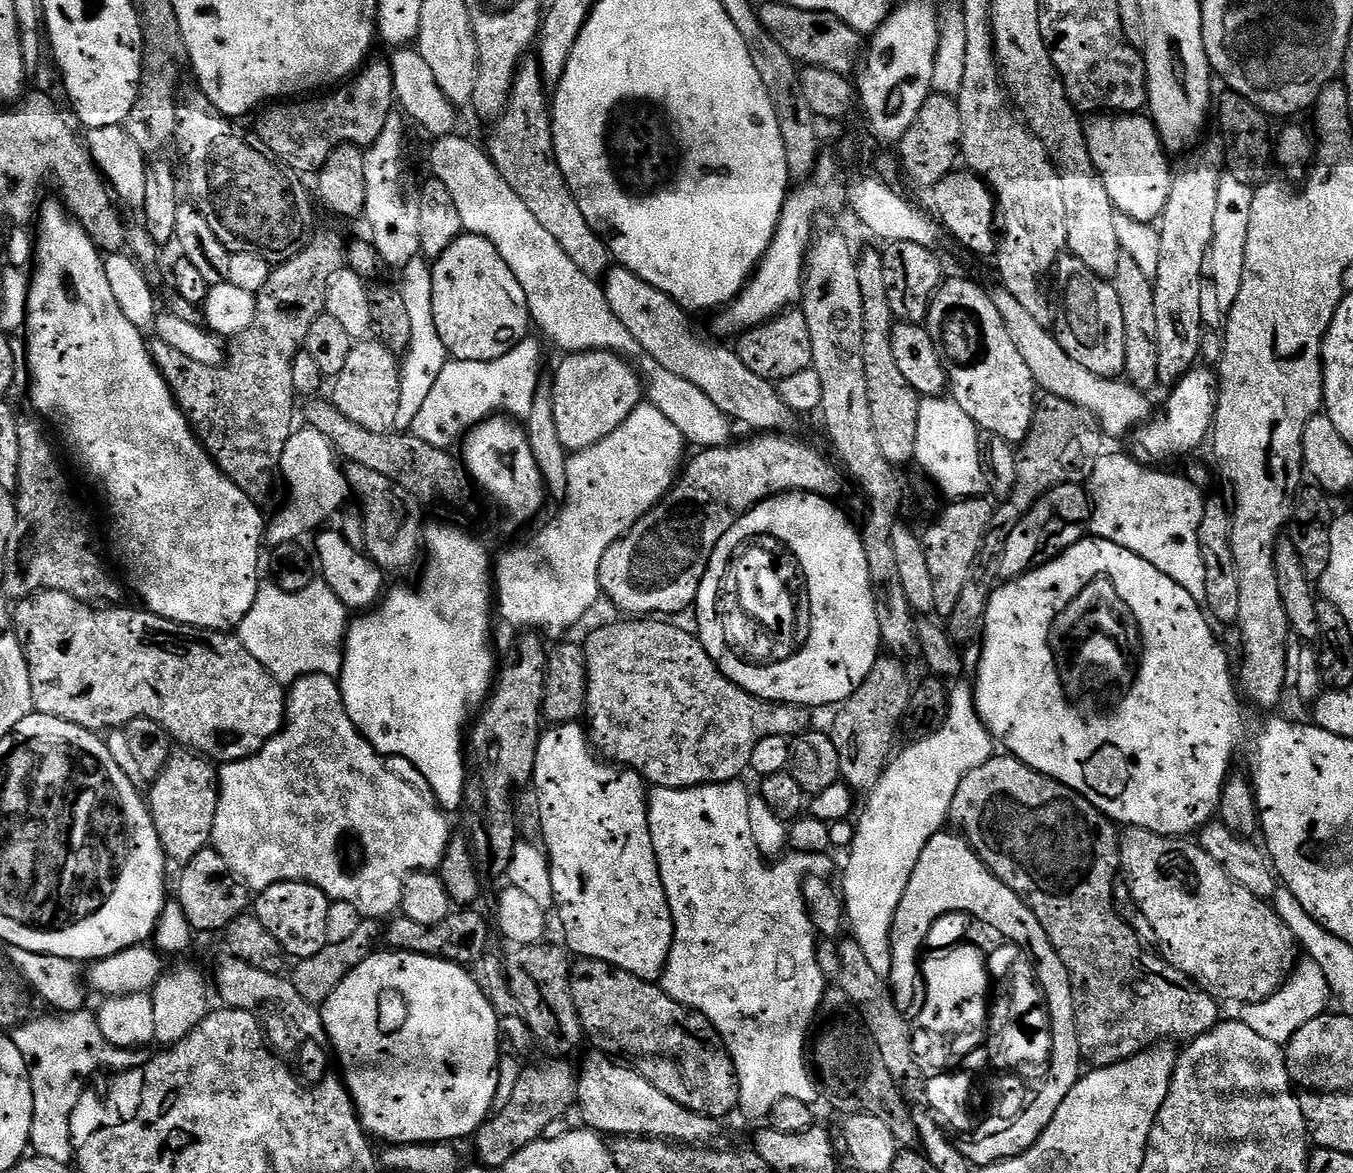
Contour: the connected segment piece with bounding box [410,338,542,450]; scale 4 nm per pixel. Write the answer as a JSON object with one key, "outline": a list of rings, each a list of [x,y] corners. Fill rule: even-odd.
{"outline":[[[535,338],[522,341],[514,350],[502,354],[502,358],[490,362],[449,359],[442,374],[438,374],[438,382],[434,382],[418,418],[414,418],[410,432],[436,447],[451,449],[452,440],[459,441],[483,420],[497,414],[508,418],[528,417],[541,382],[540,344]]]}

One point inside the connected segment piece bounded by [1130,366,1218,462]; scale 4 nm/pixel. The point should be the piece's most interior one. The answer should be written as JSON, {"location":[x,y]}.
{"location":[1190,410]}

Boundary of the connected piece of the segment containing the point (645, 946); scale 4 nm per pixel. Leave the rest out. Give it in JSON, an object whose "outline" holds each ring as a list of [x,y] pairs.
{"outline":[[[573,722],[541,731],[531,783],[536,784],[540,832],[544,835],[542,848],[548,857],[556,899],[554,912],[560,915],[567,951],[577,952],[575,955],[585,960],[613,964],[643,980],[659,981],[672,949],[674,922],[666,902],[654,842],[650,838],[649,789],[645,780],[631,768],[601,759],[593,749],[587,731]]]}

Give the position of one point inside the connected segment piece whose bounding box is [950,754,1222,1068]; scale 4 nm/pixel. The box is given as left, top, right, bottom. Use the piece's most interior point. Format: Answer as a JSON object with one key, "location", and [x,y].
{"location":[1061,855]}

